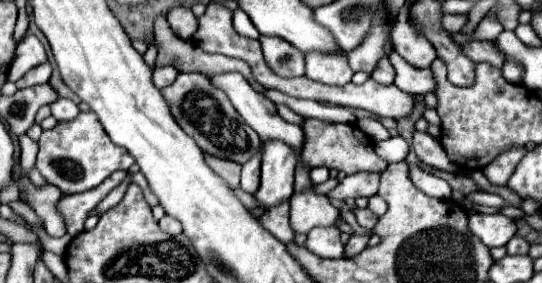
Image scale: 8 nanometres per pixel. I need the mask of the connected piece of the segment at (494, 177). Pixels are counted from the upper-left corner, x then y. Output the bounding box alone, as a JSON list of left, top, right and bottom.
[482,148,526,186]

